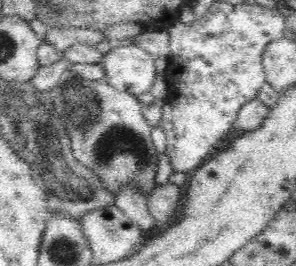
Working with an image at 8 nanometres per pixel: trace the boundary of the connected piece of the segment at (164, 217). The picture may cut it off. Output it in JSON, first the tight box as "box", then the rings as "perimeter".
{"box":[147,182,183,224],"perimeter":[[[167,182],[158,185],[147,195],[148,211],[156,219],[156,222],[171,224],[170,220],[174,218],[174,214],[178,210],[178,202],[182,198],[182,191],[183,188]]]}

